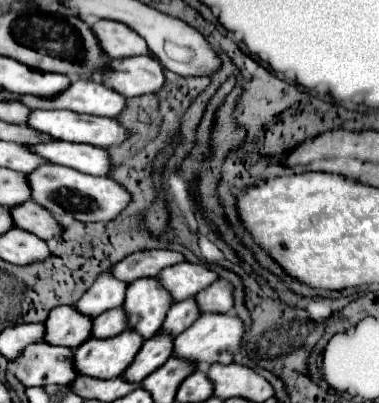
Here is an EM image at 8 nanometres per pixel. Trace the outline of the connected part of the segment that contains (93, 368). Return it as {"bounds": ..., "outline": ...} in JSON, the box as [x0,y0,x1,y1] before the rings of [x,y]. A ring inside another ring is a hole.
{"bounds":[74,330,144,378],"outline":[[[124,330],[110,340],[86,340],[74,352],[74,366],[80,374],[92,378],[116,378],[132,364],[144,340],[138,332]]]}

